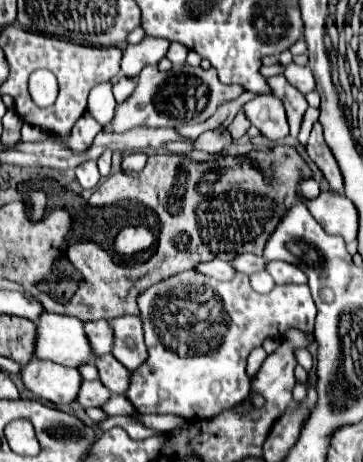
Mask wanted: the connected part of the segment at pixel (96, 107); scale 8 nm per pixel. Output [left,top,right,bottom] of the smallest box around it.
[87,83,115,125]

